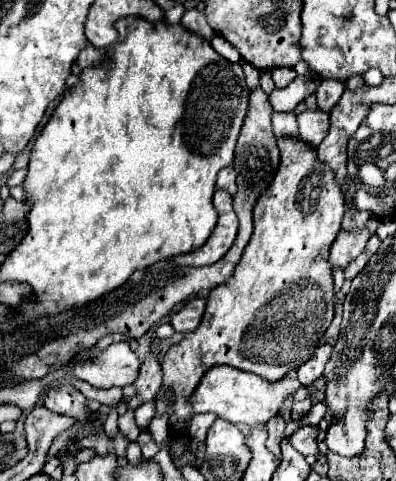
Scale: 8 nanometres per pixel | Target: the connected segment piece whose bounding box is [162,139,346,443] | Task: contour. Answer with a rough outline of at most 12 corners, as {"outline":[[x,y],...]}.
{"outline":[[298,139],[202,323],[172,345],[170,441],[216,365],[280,381],[332,323],[346,213]]}

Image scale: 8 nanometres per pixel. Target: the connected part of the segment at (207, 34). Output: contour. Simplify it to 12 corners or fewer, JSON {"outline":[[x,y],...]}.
{"outline":[[198,9],[186,11],[182,17],[190,33],[210,43],[214,37],[204,13]]}

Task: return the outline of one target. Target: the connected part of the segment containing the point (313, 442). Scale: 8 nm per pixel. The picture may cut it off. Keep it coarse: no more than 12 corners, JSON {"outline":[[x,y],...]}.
{"outline":[[300,427],[290,441],[302,455],[318,455],[318,427]]}

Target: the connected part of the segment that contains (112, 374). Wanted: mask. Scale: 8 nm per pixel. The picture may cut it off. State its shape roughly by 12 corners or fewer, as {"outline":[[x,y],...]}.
{"outline":[[112,343],[74,377],[96,389],[132,385],[140,359]]}

